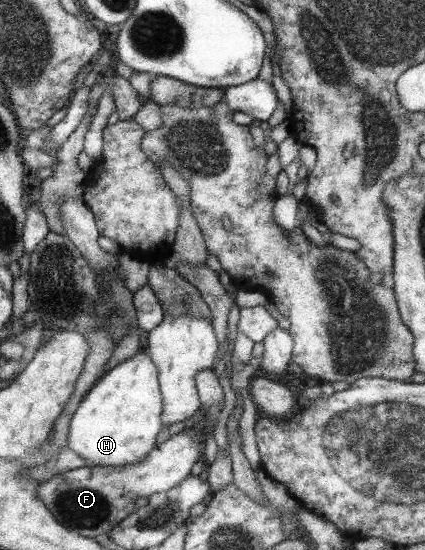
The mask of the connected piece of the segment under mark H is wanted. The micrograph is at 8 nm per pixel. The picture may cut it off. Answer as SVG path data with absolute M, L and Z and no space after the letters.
M138 350L94 384L74 417L70 448L86 456L94 466L126 466L146 459L163 425L160 388L158 366L149 350Z

